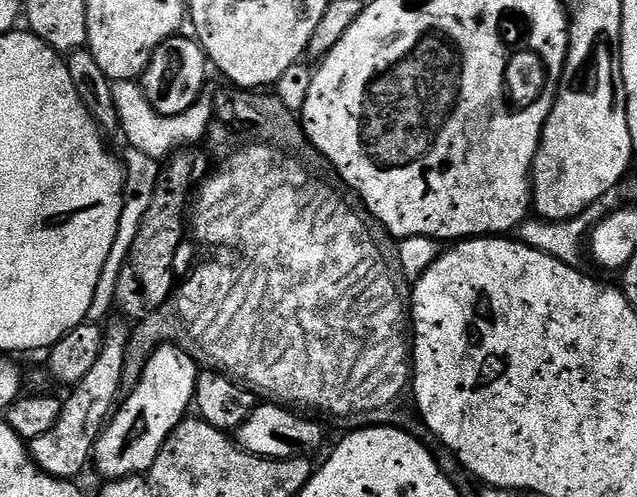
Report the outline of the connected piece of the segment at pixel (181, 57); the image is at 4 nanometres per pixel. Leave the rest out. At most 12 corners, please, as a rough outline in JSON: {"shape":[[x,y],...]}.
{"shape":[[172,36],[155,48],[141,91],[163,116],[202,97],[205,51]]}

